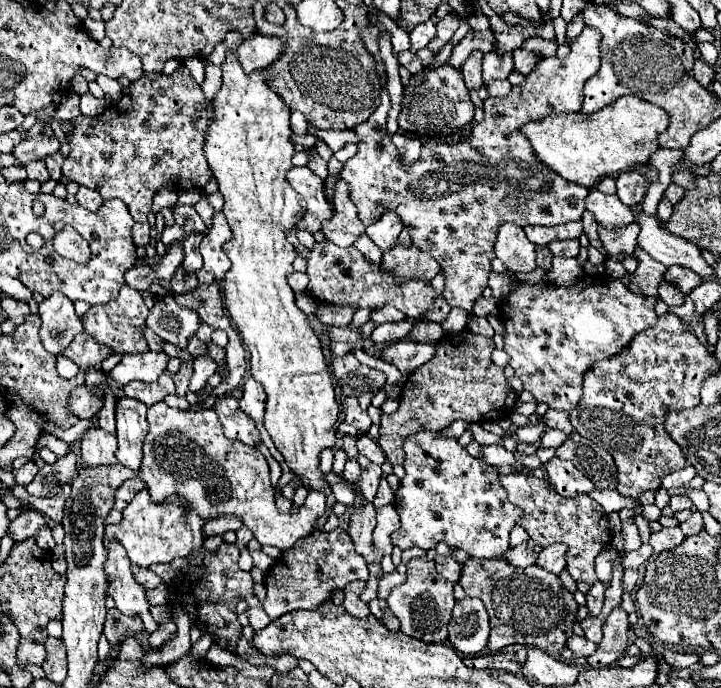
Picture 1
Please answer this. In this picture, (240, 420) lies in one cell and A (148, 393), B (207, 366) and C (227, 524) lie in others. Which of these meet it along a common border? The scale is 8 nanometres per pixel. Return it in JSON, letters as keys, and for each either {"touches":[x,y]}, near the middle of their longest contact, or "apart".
{"A":"apart","B":"apart","C":"apart"}

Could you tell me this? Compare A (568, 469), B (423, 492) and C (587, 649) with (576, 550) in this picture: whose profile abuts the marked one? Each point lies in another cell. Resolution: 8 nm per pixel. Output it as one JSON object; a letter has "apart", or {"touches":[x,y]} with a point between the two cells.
{"A":{"touches":[568,497]},"B":{"touches":[509,500]},"C":"apart"}

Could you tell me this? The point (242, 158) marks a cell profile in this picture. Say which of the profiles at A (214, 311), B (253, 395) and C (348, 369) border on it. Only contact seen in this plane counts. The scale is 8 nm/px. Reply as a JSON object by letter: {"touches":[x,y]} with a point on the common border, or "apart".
{"A":{"touches":[225,305]},"B":{"touches":[263,390]},"C":{"touches":[330,369]}}

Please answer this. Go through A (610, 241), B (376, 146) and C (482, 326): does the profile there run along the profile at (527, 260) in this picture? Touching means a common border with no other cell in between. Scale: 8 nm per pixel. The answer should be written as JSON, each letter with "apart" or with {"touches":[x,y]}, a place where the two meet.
{"A":"apart","B":{"touches":[497,229]},"C":"apart"}

